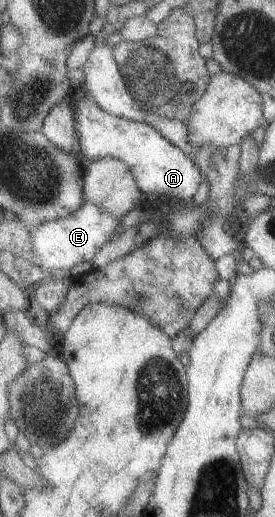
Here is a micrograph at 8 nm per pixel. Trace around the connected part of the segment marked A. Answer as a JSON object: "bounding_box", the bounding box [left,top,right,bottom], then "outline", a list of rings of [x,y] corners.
{"bounding_box":[73,91,204,201],"outline":[[[81,91],[73,95],[76,106],[77,152],[91,162],[112,156],[132,168],[140,190],[146,198],[191,201],[204,182],[204,173],[196,166],[183,148],[172,144],[154,126],[121,116],[108,114],[95,100]]]}

